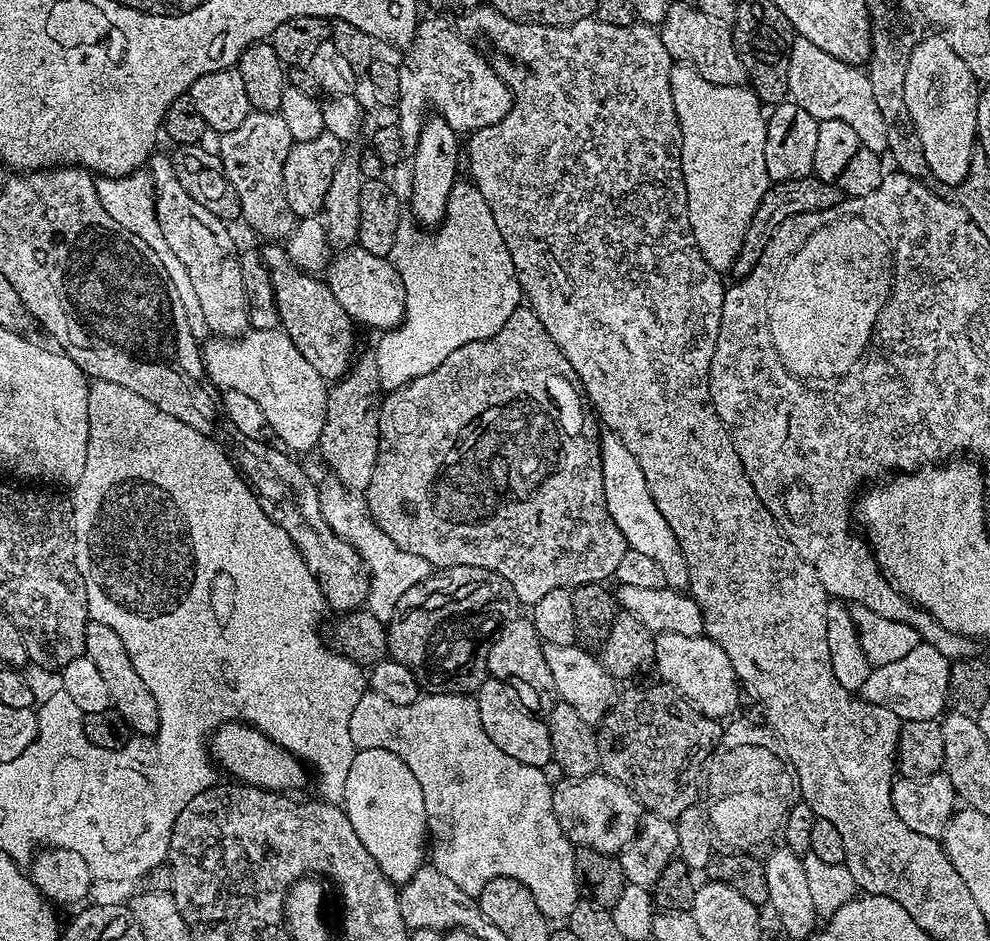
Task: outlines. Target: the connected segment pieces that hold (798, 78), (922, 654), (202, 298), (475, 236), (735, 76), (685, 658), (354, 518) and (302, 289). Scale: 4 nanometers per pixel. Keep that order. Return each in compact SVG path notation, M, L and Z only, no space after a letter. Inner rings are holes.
M801 36L793 39L790 50L788 96L814 119L846 122L846 126L854 129L854 134L858 134L858 138L862 138L862 142L870 146L870 150L877 154L885 151L886 126L882 122L878 105L874 102L874 86L870 86L867 71L838 58L830 58L826 50L821 50L814 46L814 42Z
M921 643L895 662L877 664L862 682L858 696L874 706L884 706L897 714L900 721L935 720L947 707L949 670L952 662L940 650Z
M153 155L150 160L150 175L152 177L152 187L156 194L156 217L158 226L162 226L162 238L170 245L170 250L178 254L178 259L182 261L182 266L186 266L186 271L190 273L190 283L198 297L198 302L202 306L202 318L206 322L209 333L217 336L235 338L244 335L249 331L248 327L248 299L246 298L246 286L242 286L242 266L240 265L240 252L236 248L236 240L232 237L232 232L225 221L219 220L202 202L194 202L186 190L182 190L182 182L174 174L171 155Z
M455 184L438 226L440 229L433 236L419 232L408 218L401 219L398 226L390 259L404 284L404 319L397 328L387 329L381 335L384 337L374 345L378 378L385 393L398 390L414 378L422 378L422 374L430 374L430 370L458 350L458 346L490 338L522 304L520 283L514 262L510 262L510 250L506 250L506 242L502 242L502 234L498 234L494 214L490 214L490 206L486 206L486 198L482 198L475 184Z
M669 3L664 19L658 25L658 31L662 46L666 46L673 61L691 65L699 76L706 78L706 82L738 85L745 83L746 73L730 39L729 29L714 18L707 17L691 3Z
M659 633L655 637L654 665L660 671L659 679L683 696L696 711L717 722L723 721L723 716L731 717L740 704L742 685L736 678L734 666L730 666L730 658L726 658L726 650L718 646L716 640L711 640L703 634L687 636L686 634Z
M328 478L325 484L319 485L320 505L322 506L322 518L338 534L340 540L348 540L356 548L356 553L364 561L368 573L368 599L366 601L367 611L374 614L374 618L385 622L392 619L398 601L410 586L418 586L434 569L426 558L418 554L410 554L398 546L394 546L388 534L382 534L382 530L374 522L374 518L368 509L368 501L361 493L351 492L342 481Z
M268 242L263 245L264 264L274 286L274 298L280 315L280 327L298 346L302 358L322 374L325 381L335 382L341 376L348 375L349 367L354 359L352 347L356 344L356 332L352 329L353 317L342 310L338 298L329 290L323 279L315 280L315 275L301 271L288 260L285 249L279 243Z

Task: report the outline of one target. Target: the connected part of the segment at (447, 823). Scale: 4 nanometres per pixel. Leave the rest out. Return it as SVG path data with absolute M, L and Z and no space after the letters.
M368 690L362 698L358 698L358 706L354 706L354 714L350 714L350 742L354 742L357 750L390 750L390 754L398 754L406 766L410 766L414 778L418 781L418 786L422 786L422 802L426 802L426 814L428 815L428 834L430 841L430 860L435 864L446 878L456 883L461 890L466 890L466 894L479 897L482 886L494 878L512 878L526 886L538 902L542 914L550 922L567 921L568 915L574 910L578 899L578 889L576 887L576 875L574 874L574 845L568 841L562 826L558 826L558 818L554 818L554 802L552 801L553 785L548 784L548 772L542 768L526 766L526 762L518 762L518 758L510 758L510 754L502 754L494 742L482 730L482 718L478 718L478 706L471 695L458 692L433 692L421 695L419 700L410 702L410 706L394 706L382 694Z

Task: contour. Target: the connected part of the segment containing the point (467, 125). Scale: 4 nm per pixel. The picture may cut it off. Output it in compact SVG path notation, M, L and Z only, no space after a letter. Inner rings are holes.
M428 16L419 21L416 26L416 33L412 39L412 43L407 45L406 52L408 52L408 57L405 58L404 64L399 65L400 70L400 102L398 105L398 113L400 112L400 117L395 117L394 123L398 126L398 130L402 134L402 146L404 147L405 153L411 154L416 150L416 143L418 142L418 134L420 133L420 128L424 125L426 119L426 113L429 111L428 104L434 110L435 115L442 117L444 121L447 122L452 129L457 134L471 134L478 128L485 128L491 124L496 124L506 116L508 111L512 109L512 93L509 92L508 88L502 82L502 78L498 78L498 74L493 70L490 63L489 57L485 55L483 51L478 50L477 45L473 44L472 41L464 39L460 35L459 31L455 27L448 28L448 24L440 16Z

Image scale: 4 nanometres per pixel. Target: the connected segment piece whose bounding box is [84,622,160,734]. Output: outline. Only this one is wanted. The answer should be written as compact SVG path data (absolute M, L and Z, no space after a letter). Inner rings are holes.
M92 622L86 630L86 640L84 642L84 655L98 666L98 671L102 673L102 678L106 681L106 690L110 690L112 708L133 733L148 732L155 734L160 725L160 711L158 702L154 702L154 694L150 694L149 688L144 681L144 673L134 666L132 654L122 646L122 638L114 634L108 626Z

